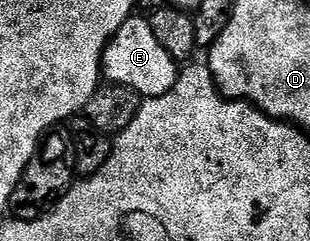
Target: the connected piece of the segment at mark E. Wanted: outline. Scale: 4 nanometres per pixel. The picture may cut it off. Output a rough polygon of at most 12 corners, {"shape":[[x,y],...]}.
{"shape":[[132,17],[103,51],[107,83],[156,99],[177,61],[146,17]]}

